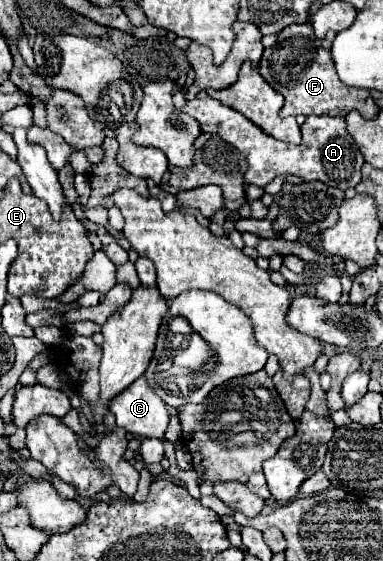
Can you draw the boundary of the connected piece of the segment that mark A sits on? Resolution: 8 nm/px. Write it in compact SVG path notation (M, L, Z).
M176 88L172 98L177 109L192 115L200 123L202 131L220 135L224 141L232 143L244 155L244 159L248 161L248 171L244 173L244 181L248 185L264 187L278 175L298 175L304 181L322 181L326 185L340 187L342 191L356 187L360 183L360 169L364 157L358 151L356 143L352 141L350 133L346 131L346 121L342 117L330 117L330 115L306 117L302 125L302 143L290 145L270 137L262 129L256 129L256 125L250 119L246 119L244 115L226 105L220 105L218 101L208 97L206 91L200 91L194 99L187 101L180 88Z

